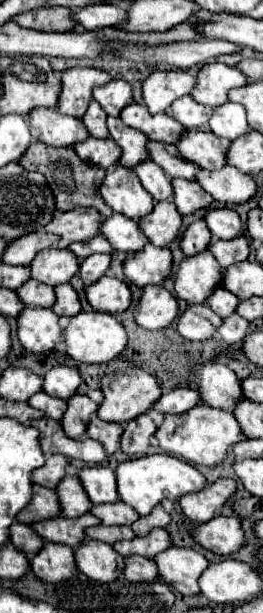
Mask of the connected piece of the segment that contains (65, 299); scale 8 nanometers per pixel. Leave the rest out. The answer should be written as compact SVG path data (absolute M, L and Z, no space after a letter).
M59 284L55 288L55 294L57 294L57 302L53 306L53 312L57 316L77 316L81 312L79 296L71 284Z

